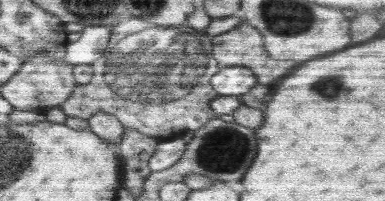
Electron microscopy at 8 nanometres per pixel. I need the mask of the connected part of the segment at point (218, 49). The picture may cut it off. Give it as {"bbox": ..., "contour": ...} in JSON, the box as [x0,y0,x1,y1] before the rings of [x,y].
{"bbox":[211,22,296,85],"contour":[[[242,22],[242,25],[234,27],[232,31],[215,35],[211,38],[211,56],[218,61],[220,68],[228,66],[244,66],[250,68],[257,77],[260,85],[268,85],[280,77],[286,77],[290,71],[296,69],[294,61],[276,61],[270,59],[270,55],[266,53],[264,44],[262,43],[262,34],[254,27]]]}

